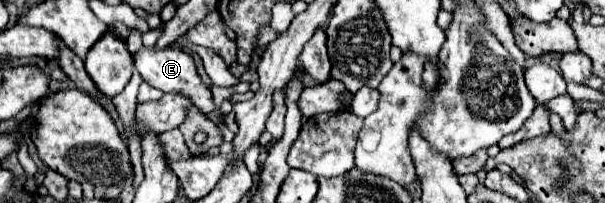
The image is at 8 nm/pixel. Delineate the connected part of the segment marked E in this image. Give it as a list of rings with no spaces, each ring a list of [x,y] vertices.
[[[155,45],[153,47],[141,47],[141,51],[135,53],[135,71],[143,77],[143,81],[147,81],[149,85],[161,89],[161,91],[179,91],[183,95],[187,95],[193,105],[197,105],[205,117],[209,117],[211,121],[219,121],[221,119],[221,111],[217,111],[213,107],[213,99],[211,99],[211,91],[207,89],[207,85],[201,81],[201,77],[197,75],[197,69],[195,69],[195,63],[193,63],[193,57],[183,51],[183,49],[175,49],[175,47],[165,47],[165,49],[157,49]]]

